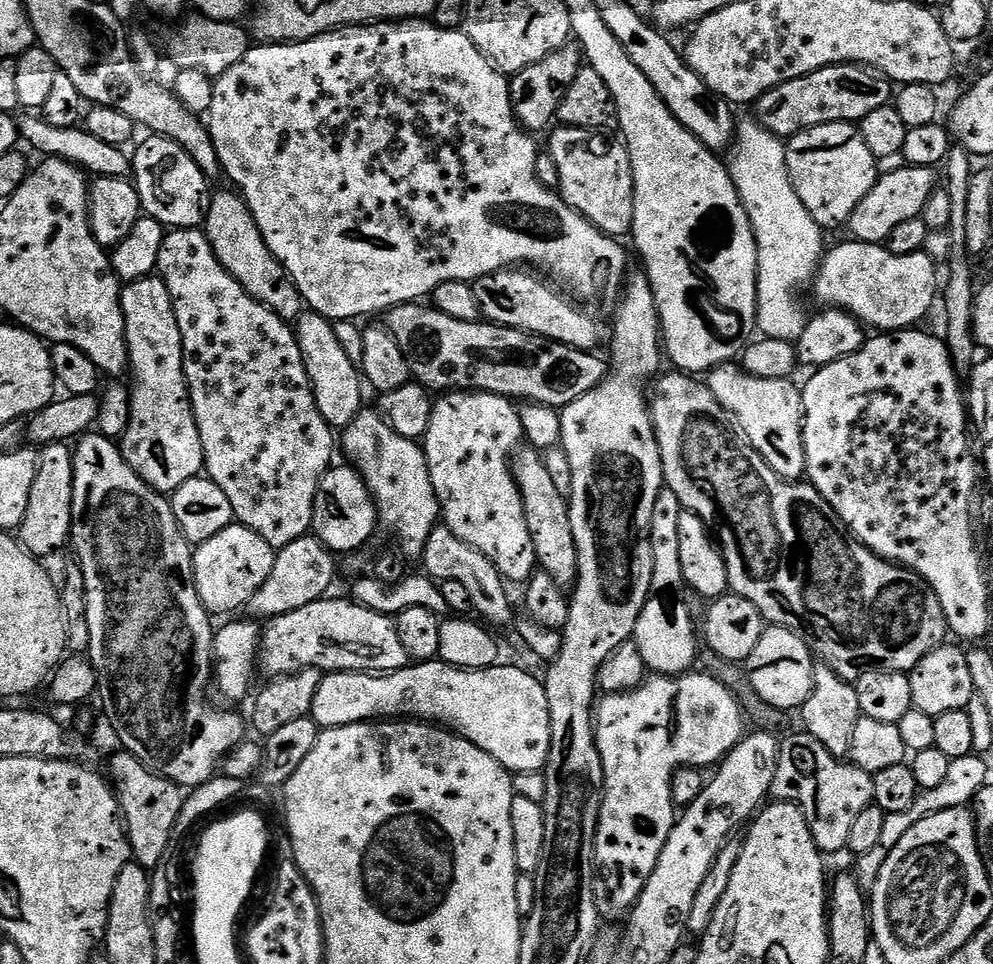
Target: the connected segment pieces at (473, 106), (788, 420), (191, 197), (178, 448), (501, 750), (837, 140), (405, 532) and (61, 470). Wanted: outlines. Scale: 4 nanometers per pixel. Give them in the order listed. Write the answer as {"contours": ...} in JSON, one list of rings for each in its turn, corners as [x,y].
{"contours":[[[[424,18],[398,20],[395,22],[373,22],[363,26],[337,28],[335,32],[323,32],[321,36],[315,36],[309,40],[297,40],[295,42],[285,42],[282,44],[260,42],[255,46],[249,47],[247,54],[242,58],[242,62],[238,62],[238,66],[230,66],[230,70],[226,70],[226,74],[215,77],[214,102],[210,102],[210,110],[206,114],[206,123],[208,132],[212,136],[214,146],[218,150],[223,175],[225,177],[228,175],[229,178],[237,184],[233,185],[239,189],[244,199],[247,200],[248,209],[251,210],[254,214],[254,218],[258,222],[258,230],[262,230],[262,238],[266,242],[266,246],[279,258],[281,266],[287,270],[290,279],[298,286],[300,296],[304,299],[305,305],[307,305],[311,311],[333,322],[337,320],[359,321],[361,319],[360,316],[376,316],[379,312],[381,312],[381,314],[387,314],[391,312],[393,308],[398,307],[399,304],[423,301],[425,298],[431,297],[432,291],[438,286],[442,286],[442,282],[450,282],[451,280],[475,282],[486,274],[500,272],[503,268],[510,268],[513,266],[531,266],[541,273],[547,274],[557,285],[567,289],[573,297],[581,296],[581,298],[576,297],[581,301],[592,300],[595,296],[602,295],[603,292],[608,296],[612,296],[617,291],[617,295],[617,293],[621,291],[626,277],[629,275],[628,256],[624,253],[623,246],[620,245],[623,243],[621,243],[617,237],[607,236],[605,232],[594,227],[581,212],[576,212],[565,202],[559,191],[544,187],[543,182],[536,177],[538,147],[536,148],[535,142],[532,141],[535,139],[525,131],[520,121],[516,118],[516,111],[512,108],[512,90],[509,77],[480,53],[478,46],[474,46],[474,42],[465,32],[457,29],[455,32],[452,28],[439,28],[436,24],[428,23],[432,22]]],[[[739,363],[719,364],[707,373],[706,383],[718,402],[732,415],[737,428],[760,457],[783,480],[799,481],[808,471],[804,449],[804,397],[791,379],[771,380],[750,374]]],[[[149,135],[147,139],[135,145],[136,157],[133,155],[130,160],[141,209],[168,230],[200,228],[208,217],[214,195],[214,188],[208,185],[211,184],[210,177],[182,146],[178,146],[178,142],[165,136]]],[[[153,274],[134,280],[123,285],[120,294],[120,305],[124,311],[124,321],[126,322],[126,342],[128,343],[128,362],[130,365],[131,375],[136,375],[136,385],[131,385],[130,395],[132,398],[132,409],[130,410],[130,422],[122,437],[122,451],[128,457],[128,464],[138,475],[150,485],[154,491],[161,494],[171,494],[178,490],[186,482],[197,479],[204,472],[204,451],[202,450],[202,438],[198,430],[196,421],[196,409],[192,406],[192,397],[188,394],[188,379],[184,373],[184,339],[178,326],[178,318],[174,314],[174,302],[170,298],[170,290],[166,282],[160,279],[159,275]]],[[[439,659],[427,662],[412,662],[407,668],[399,668],[396,672],[385,672],[383,674],[373,674],[370,672],[330,672],[327,673],[318,686],[318,694],[314,694],[314,706],[311,717],[320,725],[321,729],[341,728],[347,724],[363,724],[365,722],[380,722],[385,718],[415,718],[420,722],[431,722],[437,726],[443,726],[449,730],[455,730],[459,735],[466,737],[471,744],[486,750],[490,758],[494,758],[507,772],[513,774],[518,772],[543,772],[545,764],[548,763],[550,754],[550,706],[546,702],[546,690],[539,679],[536,680],[528,672],[523,672],[520,668],[500,668],[493,666],[482,670],[466,670],[465,668],[455,668],[449,664],[441,662]]],[[[852,122],[814,126],[791,137],[786,144],[786,166],[790,182],[798,198],[802,198],[802,206],[806,206],[810,218],[814,218],[814,222],[822,230],[847,225],[851,221],[854,210],[858,210],[858,202],[862,202],[862,198],[870,194],[878,179],[876,156],[870,154],[870,146],[866,146],[859,127]]],[[[365,407],[356,415],[354,422],[343,429],[342,452],[343,448],[348,455],[347,463],[359,472],[372,491],[379,527],[389,528],[398,539],[405,540],[402,548],[409,557],[419,557],[423,553],[424,543],[438,527],[442,516],[434,482],[430,482],[423,447],[415,439],[408,439],[396,432],[376,408]]],[[[46,444],[39,453],[34,486],[30,486],[30,502],[26,506],[26,518],[22,518],[18,529],[18,539],[31,556],[37,558],[52,556],[63,544],[69,543],[74,502],[72,453],[73,449],[68,444]]]]}

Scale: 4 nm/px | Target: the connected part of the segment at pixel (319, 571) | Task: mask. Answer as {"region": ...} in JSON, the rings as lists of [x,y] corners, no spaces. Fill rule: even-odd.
{"region":[[[309,534],[290,542],[276,553],[274,570],[262,586],[250,598],[246,612],[253,621],[267,622],[275,616],[290,614],[290,610],[302,610],[302,606],[310,606],[310,602],[325,599],[336,580],[337,557],[330,549]]]}

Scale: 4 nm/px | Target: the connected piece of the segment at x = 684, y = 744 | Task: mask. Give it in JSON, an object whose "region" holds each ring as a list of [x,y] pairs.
{"region":[[[689,670],[683,676],[652,674],[645,679],[644,683],[633,688],[631,692],[614,692],[601,695],[594,709],[594,719],[596,722],[596,745],[598,746],[598,754],[602,754],[602,766],[604,767],[604,791],[600,801],[600,821],[596,827],[596,854],[594,857],[599,871],[600,868],[604,871],[604,888],[602,884],[598,892],[598,907],[601,917],[608,918],[608,916],[620,915],[623,917],[642,894],[650,874],[654,874],[658,854],[662,854],[662,846],[666,846],[666,838],[670,838],[670,830],[677,822],[678,808],[672,803],[674,774],[679,768],[708,770],[708,767],[711,769],[713,766],[719,765],[720,761],[728,755],[728,751],[746,734],[746,727],[744,728],[746,717],[743,710],[740,709],[740,703],[734,698],[734,694],[730,694],[730,690],[726,690],[726,686],[722,686],[722,682],[718,682],[703,670]]]}

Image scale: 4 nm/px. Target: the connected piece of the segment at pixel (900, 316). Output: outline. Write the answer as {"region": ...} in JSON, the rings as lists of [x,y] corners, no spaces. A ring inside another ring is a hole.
{"region":[[[857,239],[829,247],[814,281],[816,300],[820,306],[842,308],[869,329],[884,334],[911,329],[938,300],[936,264],[926,253],[899,256],[884,244],[864,244]]]}

